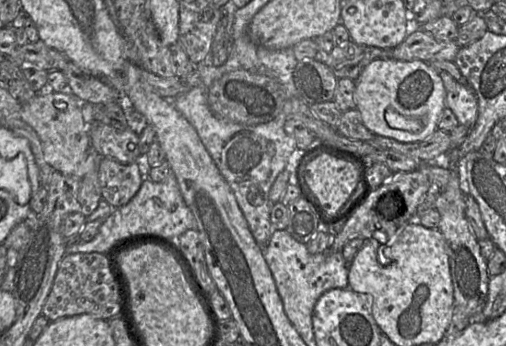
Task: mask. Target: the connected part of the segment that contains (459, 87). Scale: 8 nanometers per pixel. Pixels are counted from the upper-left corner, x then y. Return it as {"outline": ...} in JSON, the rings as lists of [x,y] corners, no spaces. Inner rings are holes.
{"outline":[[[446,72],[439,73],[446,90],[446,107],[456,116],[459,124],[473,127],[478,118],[478,100],[468,85],[457,82]]]}

